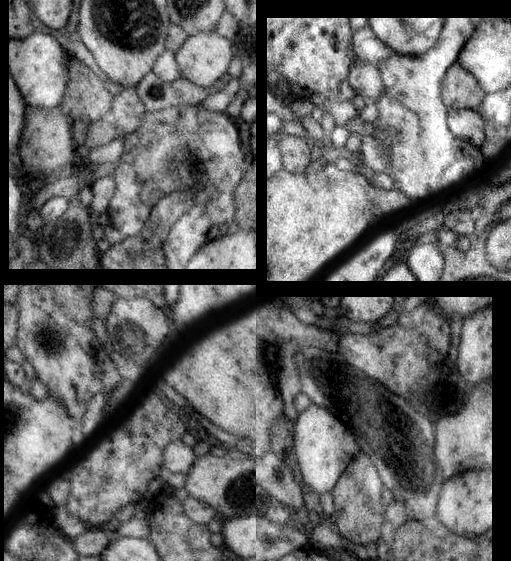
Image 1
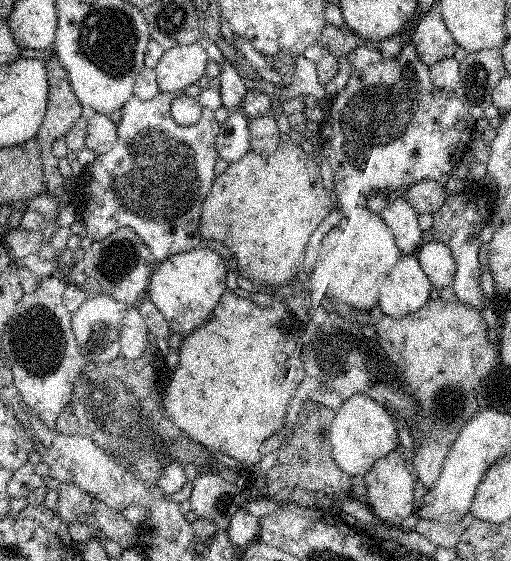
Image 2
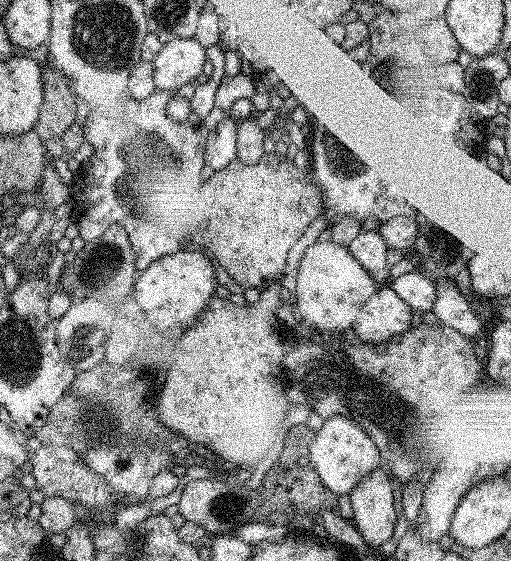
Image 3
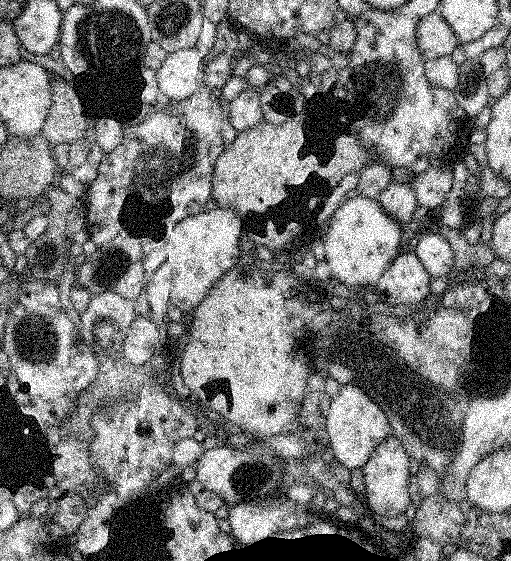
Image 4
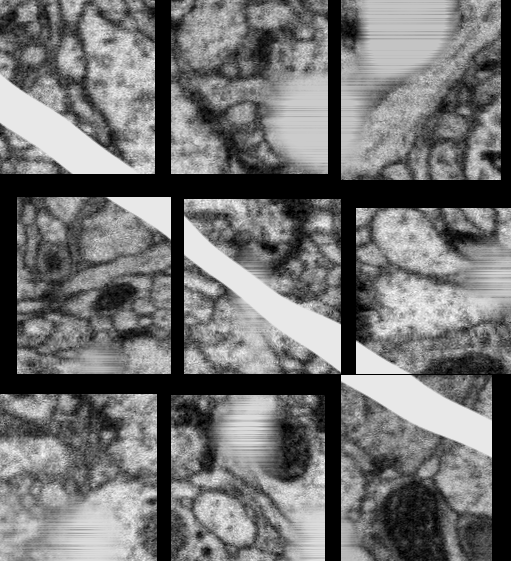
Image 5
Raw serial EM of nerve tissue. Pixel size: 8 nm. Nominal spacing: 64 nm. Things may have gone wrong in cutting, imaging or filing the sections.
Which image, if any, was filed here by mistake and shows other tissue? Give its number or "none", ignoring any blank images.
5

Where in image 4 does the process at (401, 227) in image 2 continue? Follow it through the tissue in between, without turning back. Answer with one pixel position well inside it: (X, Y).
(400, 200)

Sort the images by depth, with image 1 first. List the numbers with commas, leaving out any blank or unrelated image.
1, 4, 3, 2

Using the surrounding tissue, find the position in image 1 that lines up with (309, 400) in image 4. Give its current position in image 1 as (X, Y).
(276, 420)

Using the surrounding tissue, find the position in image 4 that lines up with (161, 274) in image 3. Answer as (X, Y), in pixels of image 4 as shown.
(182, 240)

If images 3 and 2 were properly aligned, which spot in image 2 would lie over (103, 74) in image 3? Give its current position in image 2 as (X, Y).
(107, 77)

